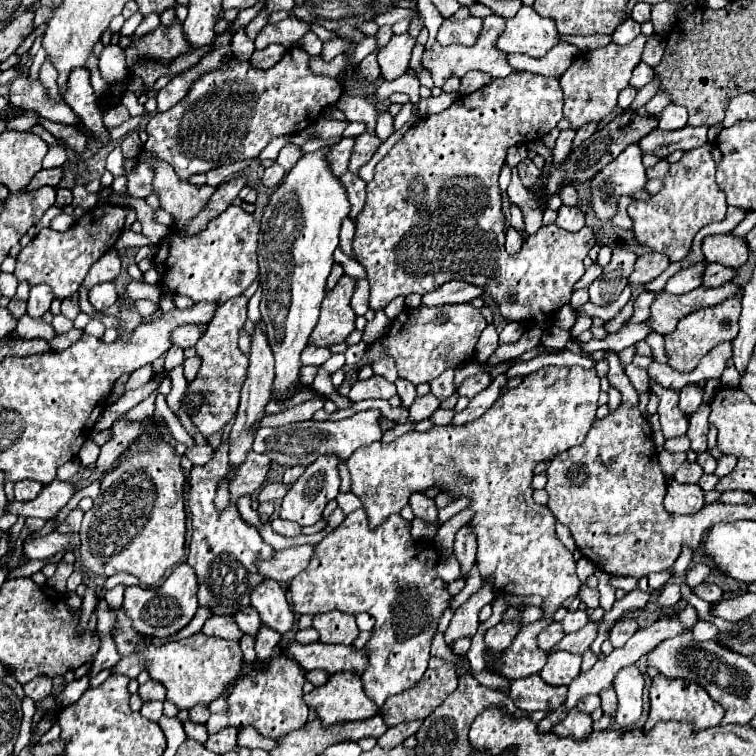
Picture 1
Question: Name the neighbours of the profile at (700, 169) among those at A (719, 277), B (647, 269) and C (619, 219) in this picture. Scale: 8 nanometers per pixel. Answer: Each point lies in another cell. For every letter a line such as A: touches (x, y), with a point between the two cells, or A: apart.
A: apart
B: touches (662, 253)
C: touches (629, 215)

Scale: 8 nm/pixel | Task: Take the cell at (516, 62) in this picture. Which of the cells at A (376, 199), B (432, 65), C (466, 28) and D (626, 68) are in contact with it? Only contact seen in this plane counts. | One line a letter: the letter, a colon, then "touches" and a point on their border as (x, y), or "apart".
A: touches (537, 73)
B: touches (508, 63)
C: apart
D: touches (569, 65)

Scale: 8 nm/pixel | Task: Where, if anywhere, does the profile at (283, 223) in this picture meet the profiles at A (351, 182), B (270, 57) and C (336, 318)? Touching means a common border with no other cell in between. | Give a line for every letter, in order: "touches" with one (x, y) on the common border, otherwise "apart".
A: touches (346, 195)
B: apart
C: touches (317, 319)

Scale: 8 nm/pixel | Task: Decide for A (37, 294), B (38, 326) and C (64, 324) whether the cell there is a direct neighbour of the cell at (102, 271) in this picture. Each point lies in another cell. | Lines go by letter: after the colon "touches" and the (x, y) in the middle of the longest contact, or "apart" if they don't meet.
A: apart
B: apart
C: apart

